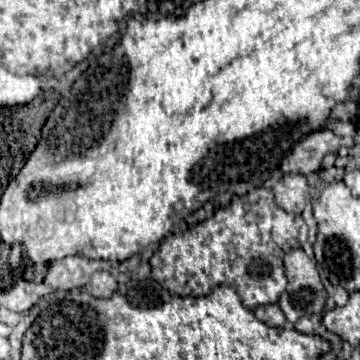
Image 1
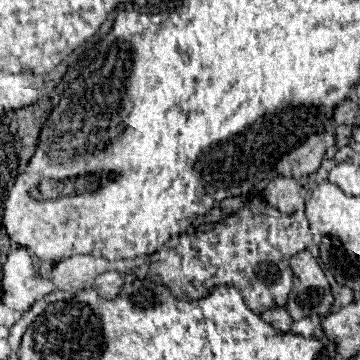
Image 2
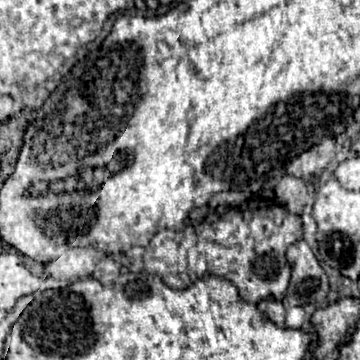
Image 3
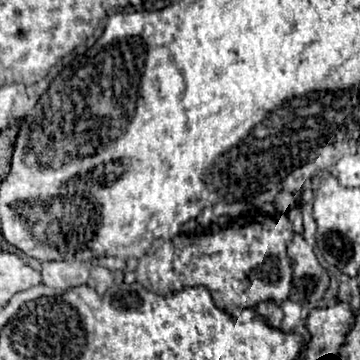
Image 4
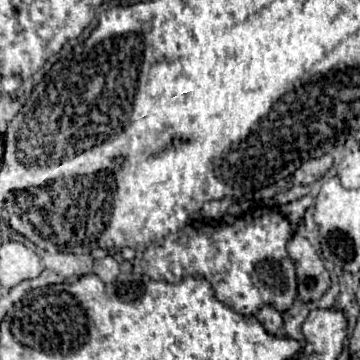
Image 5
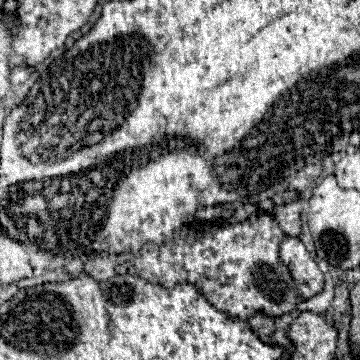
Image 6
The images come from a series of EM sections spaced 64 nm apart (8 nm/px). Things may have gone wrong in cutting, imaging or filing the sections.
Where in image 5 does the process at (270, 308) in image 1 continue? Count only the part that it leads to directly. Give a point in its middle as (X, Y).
(272, 321)

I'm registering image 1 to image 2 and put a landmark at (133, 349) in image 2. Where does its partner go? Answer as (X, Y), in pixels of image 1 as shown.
(127, 346)

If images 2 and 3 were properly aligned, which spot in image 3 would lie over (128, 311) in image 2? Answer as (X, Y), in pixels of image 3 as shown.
(125, 302)

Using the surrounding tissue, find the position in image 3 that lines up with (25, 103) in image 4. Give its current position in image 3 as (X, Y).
(25, 103)

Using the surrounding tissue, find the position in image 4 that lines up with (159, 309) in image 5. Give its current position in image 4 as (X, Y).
(151, 318)

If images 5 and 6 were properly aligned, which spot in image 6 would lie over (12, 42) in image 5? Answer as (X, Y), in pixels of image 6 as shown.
(17, 39)

